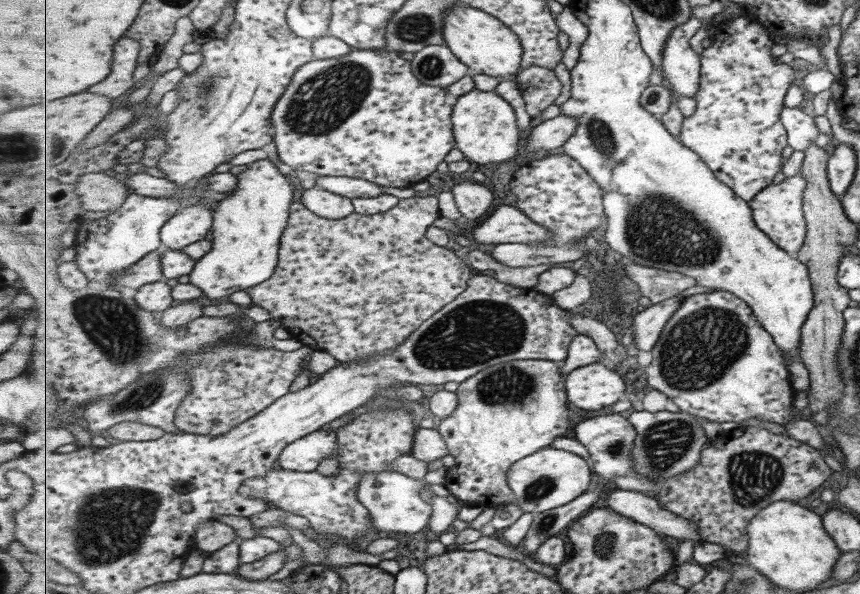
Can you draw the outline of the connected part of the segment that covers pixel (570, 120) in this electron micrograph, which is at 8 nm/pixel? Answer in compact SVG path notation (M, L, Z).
M559 114L552 119L535 123L525 151L534 153L563 147L579 129L579 124L579 117L567 114Z

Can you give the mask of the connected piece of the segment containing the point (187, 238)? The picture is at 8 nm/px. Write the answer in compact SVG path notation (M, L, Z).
M185 207L168 220L162 228L164 248L182 251L190 244L195 244L214 228L214 212L206 207Z

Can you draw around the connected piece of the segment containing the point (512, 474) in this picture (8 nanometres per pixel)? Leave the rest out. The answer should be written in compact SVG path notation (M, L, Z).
M545 447L515 463L507 474L507 480L517 495L515 503L523 512L535 514L562 507L585 494L591 488L593 471L583 456L567 450Z

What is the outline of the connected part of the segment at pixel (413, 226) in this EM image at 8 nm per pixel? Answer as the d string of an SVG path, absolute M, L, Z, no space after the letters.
M422 195L419 197L411 197L400 202L391 211L380 213L379 215L363 215L353 213L342 219L329 219L314 214L307 209L301 202L293 203L290 207L289 223L287 230L283 231L283 238L280 247L279 265L276 274L269 280L257 286L247 288L247 292L252 299L253 304L261 306L271 314L271 318L275 319L279 325L285 327L295 338L314 350L326 350L337 358L341 363L355 363L361 359L367 359L379 353L391 353L395 347L405 343L407 338L419 329L419 327L427 322L433 315L441 311L443 307L454 302L463 294L468 287L469 282L473 278L473 270L449 248L437 246L427 238L427 228L441 217L439 212L439 198L435 196Z

